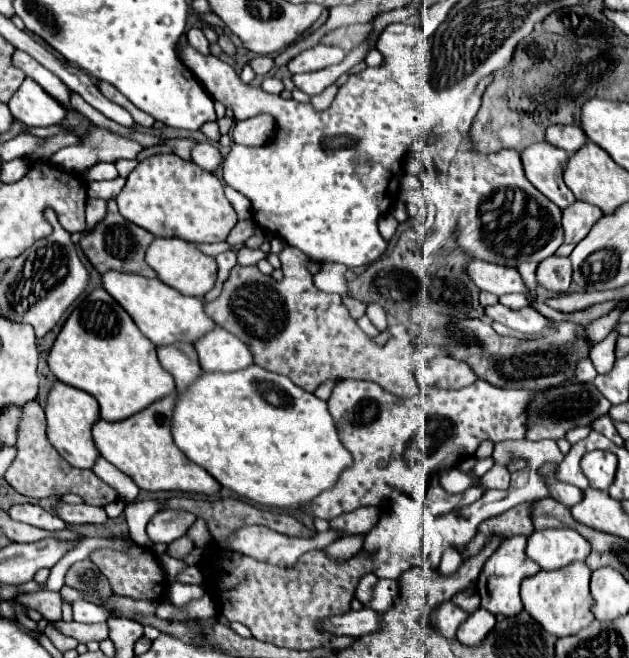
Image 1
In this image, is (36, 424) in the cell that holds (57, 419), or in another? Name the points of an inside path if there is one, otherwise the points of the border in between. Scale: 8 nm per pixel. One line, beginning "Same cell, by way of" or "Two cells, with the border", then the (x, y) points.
Two cells, with the border (44, 409), (47, 436), (52, 447), (72, 467), (91, 469)

